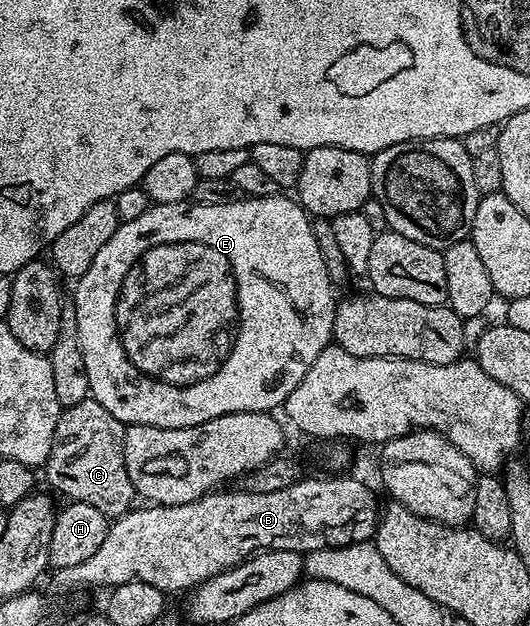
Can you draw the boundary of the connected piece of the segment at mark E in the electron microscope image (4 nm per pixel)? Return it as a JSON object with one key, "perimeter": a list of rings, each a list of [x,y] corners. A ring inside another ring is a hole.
{"perimeter":[[[244,196],[233,203],[220,205],[196,205],[187,201],[152,204],[145,215],[140,215],[134,223],[120,224],[119,232],[113,235],[109,243],[105,243],[101,251],[97,251],[89,271],[74,282],[73,308],[77,311],[77,335],[85,355],[85,375],[89,375],[90,396],[101,403],[101,407],[105,407],[113,419],[122,421],[124,426],[180,429],[209,423],[209,419],[217,419],[221,415],[271,413],[278,405],[280,408],[286,402],[289,391],[293,391],[293,387],[305,379],[305,371],[309,371],[313,359],[317,359],[317,355],[332,344],[337,296],[336,286],[327,270],[327,260],[321,255],[321,247],[317,247],[317,239],[313,235],[312,218],[298,200],[291,198],[290,201],[287,197],[290,196]]]}

